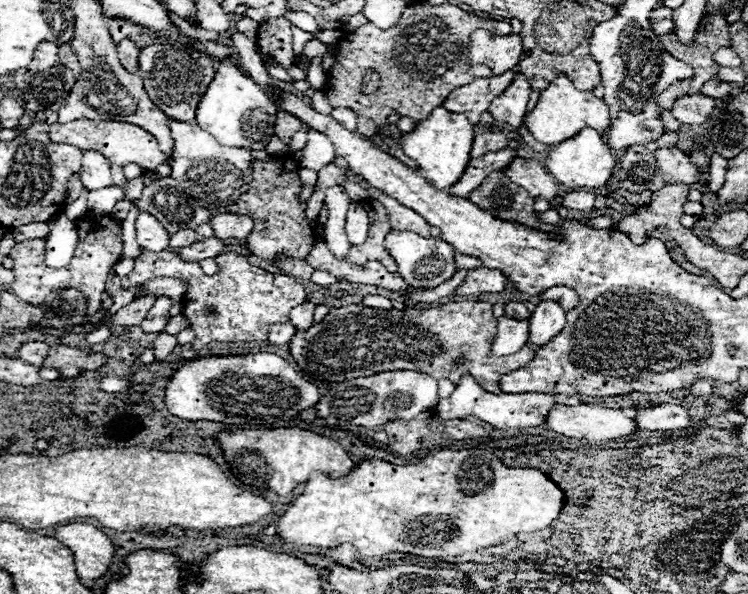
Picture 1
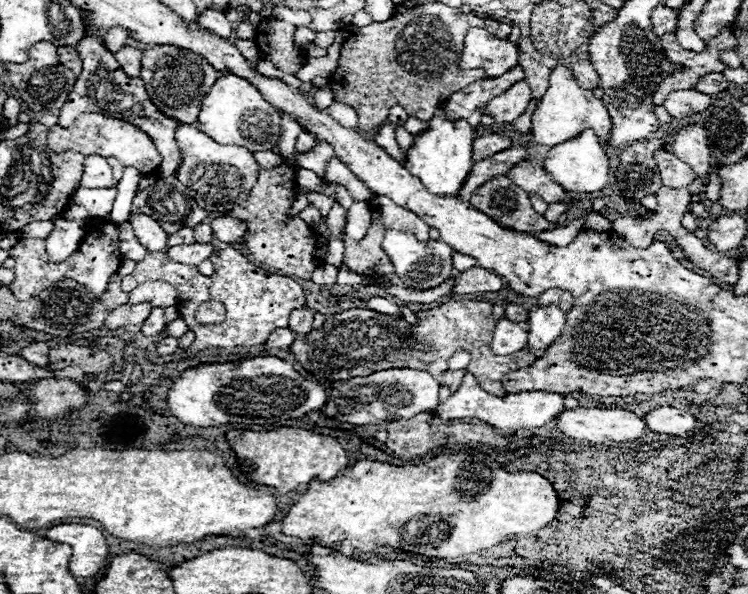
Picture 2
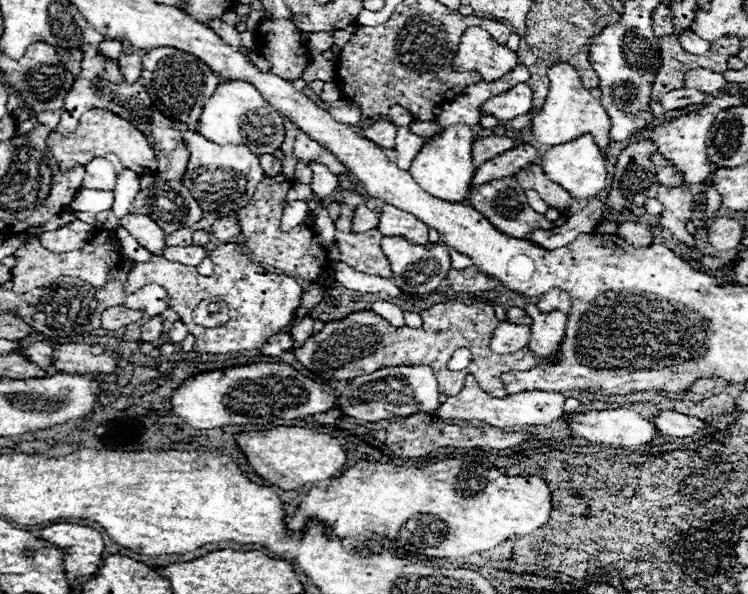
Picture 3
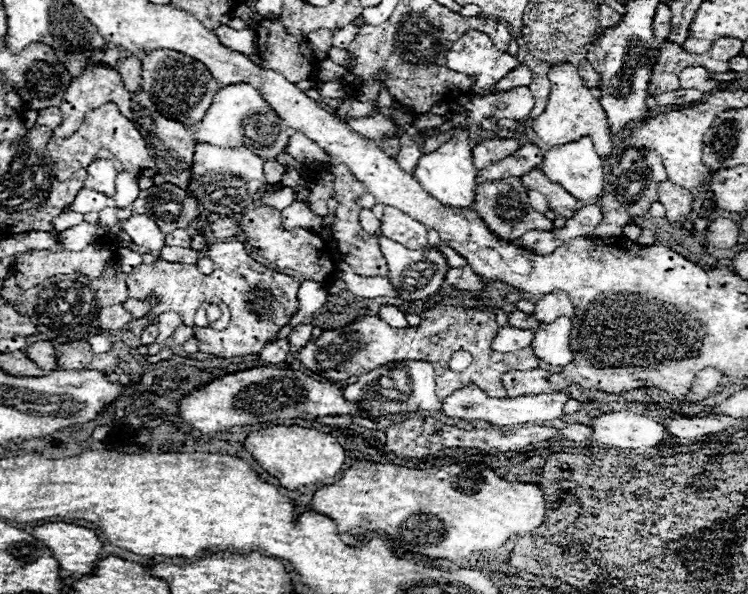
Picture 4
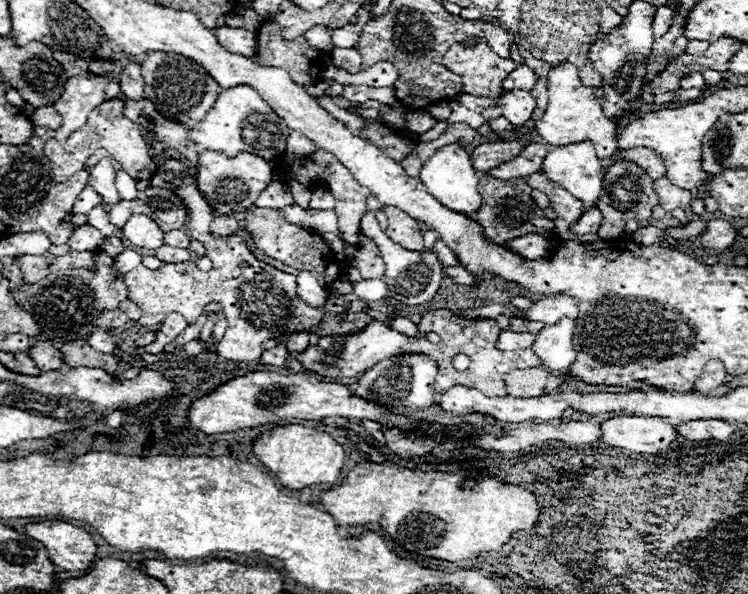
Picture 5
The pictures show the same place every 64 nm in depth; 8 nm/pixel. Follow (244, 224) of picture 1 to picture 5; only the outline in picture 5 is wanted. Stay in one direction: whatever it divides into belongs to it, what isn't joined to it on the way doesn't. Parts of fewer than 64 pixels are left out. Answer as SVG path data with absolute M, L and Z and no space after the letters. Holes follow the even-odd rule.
M216 216L210 224L210 232L214 236L230 236L238 230L238 220L230 218L230 216Z

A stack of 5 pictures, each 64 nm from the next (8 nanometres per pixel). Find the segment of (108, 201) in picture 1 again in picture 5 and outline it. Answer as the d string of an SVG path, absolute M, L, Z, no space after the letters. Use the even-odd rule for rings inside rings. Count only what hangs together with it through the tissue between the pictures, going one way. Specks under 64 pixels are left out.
M86 186L86 188L80 192L80 196L76 198L72 212L74 212L74 214L88 214L96 204L102 204L100 194L96 194L90 186Z

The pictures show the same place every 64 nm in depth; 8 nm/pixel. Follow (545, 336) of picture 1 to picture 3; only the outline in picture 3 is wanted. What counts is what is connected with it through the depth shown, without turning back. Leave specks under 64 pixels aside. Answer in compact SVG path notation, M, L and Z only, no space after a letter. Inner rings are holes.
M526 304L524 310L534 320L534 324L532 324L532 338L530 338L528 348L534 354L538 354L540 358L554 360L556 354L558 354L558 348L562 344L562 338L566 334L568 316L564 316L560 312L552 312L548 316L542 316L538 312L536 304Z

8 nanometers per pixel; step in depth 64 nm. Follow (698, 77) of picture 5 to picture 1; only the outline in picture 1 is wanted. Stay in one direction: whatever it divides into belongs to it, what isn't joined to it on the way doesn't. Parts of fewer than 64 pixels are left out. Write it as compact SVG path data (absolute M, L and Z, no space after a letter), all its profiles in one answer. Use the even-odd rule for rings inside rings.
M712 76L710 80L706 80L700 88L700 94L704 96L712 96L712 98L722 98L726 94L732 92L732 86L728 82L722 82L718 76Z

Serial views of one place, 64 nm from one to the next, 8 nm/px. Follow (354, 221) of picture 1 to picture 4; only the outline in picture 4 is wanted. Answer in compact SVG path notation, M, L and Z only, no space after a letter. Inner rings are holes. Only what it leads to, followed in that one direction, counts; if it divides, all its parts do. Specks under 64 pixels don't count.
M363 209L360 212L360 226L369 234L376 234L380 240L380 249L386 264L388 264L388 280L392 284L392 288L396 290L398 298L406 300L406 302L416 302L416 300L426 300L432 294L438 292L438 288L444 282L448 264L444 260L444 256L436 250L436 248L424 248L424 250L408 250L402 244L398 244L380 233L380 221L370 209Z

